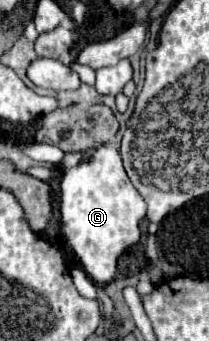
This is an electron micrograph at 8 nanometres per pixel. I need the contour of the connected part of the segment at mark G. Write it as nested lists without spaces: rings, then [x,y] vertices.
[[[111,144],[99,146],[97,152],[91,156],[91,160],[89,158],[83,160],[79,152],[65,154],[63,168],[65,168],[65,172],[63,172],[63,180],[61,180],[61,222],[63,222],[61,232],[67,238],[67,242],[71,244],[75,256],[79,258],[79,262],[83,266],[83,270],[97,284],[107,284],[115,276],[117,258],[127,248],[131,248],[131,246],[135,246],[139,242],[139,236],[141,236],[139,222],[145,218],[147,204],[141,198],[141,194],[135,190],[131,180],[127,178],[127,172],[123,170],[121,154]]]

